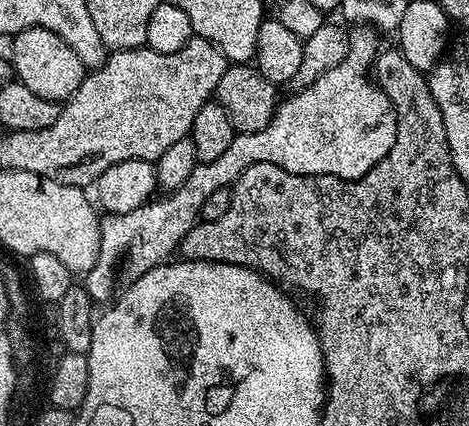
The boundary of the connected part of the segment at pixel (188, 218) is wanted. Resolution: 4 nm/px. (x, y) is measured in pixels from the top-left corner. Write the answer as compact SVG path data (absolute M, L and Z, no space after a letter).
M355 27L348 32L349 51L337 67L292 97L275 106L273 119L261 131L236 133L233 143L218 159L200 161L181 187L146 201L125 215L109 213L99 219L97 263L85 275L85 288L92 302L107 303L137 278L164 264L201 220L201 207L213 191L230 189L253 163L273 163L293 175L333 175L356 181L364 177L389 151L397 139L397 115L387 93L375 84L372 73L381 44L376 30Z

